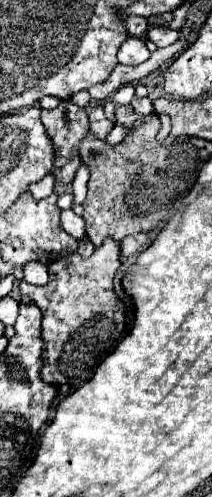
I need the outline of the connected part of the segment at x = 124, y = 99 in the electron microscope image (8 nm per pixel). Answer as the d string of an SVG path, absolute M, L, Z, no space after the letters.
M125 85L125 87L121 87L121 89L113 95L113 103L115 103L117 107L129 105L133 97L135 97L135 85Z

